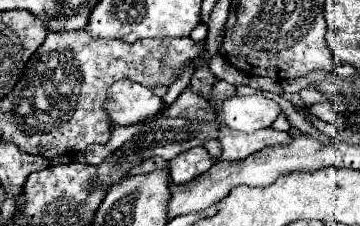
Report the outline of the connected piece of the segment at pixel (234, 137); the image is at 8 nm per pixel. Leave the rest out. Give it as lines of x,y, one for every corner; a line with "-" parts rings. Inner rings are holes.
218,122
218,124
220,124
218,142
220,142
222,150
216,160
242,160
242,158
248,158
250,154
262,150
264,146
284,144
284,142
292,140
288,136
288,132
278,132
274,128
256,130
254,134
240,134
240,132
228,128
224,122

